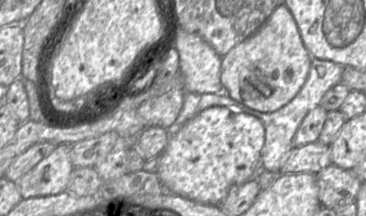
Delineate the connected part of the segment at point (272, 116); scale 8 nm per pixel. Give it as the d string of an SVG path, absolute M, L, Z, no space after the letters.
M312 57L308 77L300 91L290 102L275 112L262 113L252 110L233 100L223 91L221 93L202 94L197 107L197 113L212 106L221 106L227 107L233 112L246 113L258 118L265 130L265 141L260 154L260 169L279 173L284 158L293 148L292 140L301 122L312 109L320 105L322 97L329 89L341 83L343 70L344 66L340 64Z

